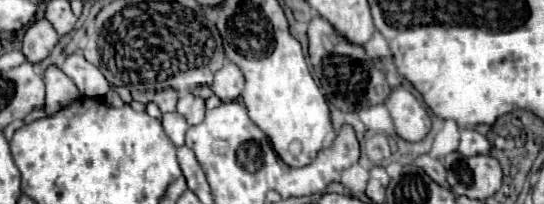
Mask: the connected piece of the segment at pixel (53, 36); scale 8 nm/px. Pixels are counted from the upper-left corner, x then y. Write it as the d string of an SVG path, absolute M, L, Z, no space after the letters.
M36 19L36 23L32 23L32 27L28 27L22 37L22 51L30 63L38 65L58 45L60 37L62 35L52 27L50 21Z

